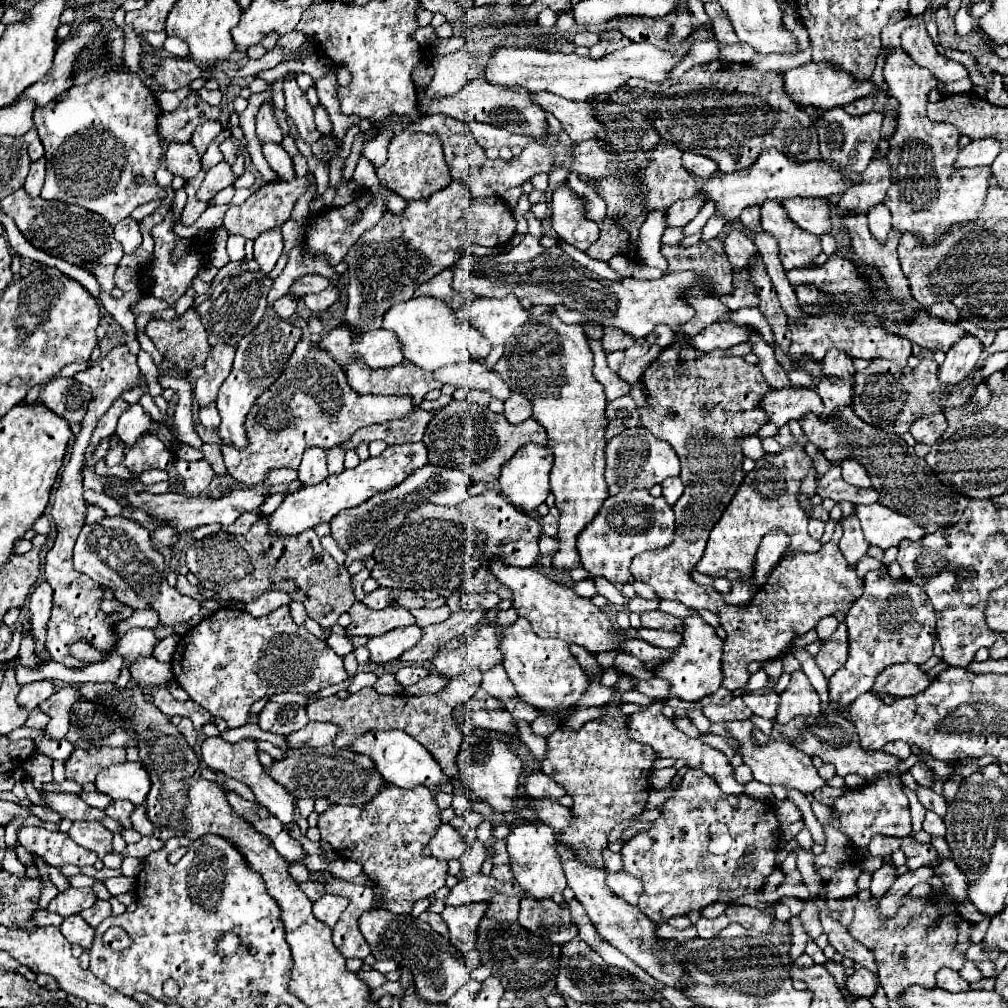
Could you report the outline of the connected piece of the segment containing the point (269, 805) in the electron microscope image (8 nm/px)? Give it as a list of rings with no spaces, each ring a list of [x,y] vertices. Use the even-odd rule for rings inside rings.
[[[221,736],[217,738],[207,738],[201,746],[201,762],[215,770],[215,772],[223,772],[227,774],[229,778],[235,778],[243,784],[247,784],[255,796],[257,796],[257,802],[261,806],[265,806],[273,816],[277,816],[283,824],[289,824],[293,820],[293,796],[289,792],[285,792],[285,788],[281,784],[277,784],[269,774],[265,774],[265,768],[261,766],[259,762],[259,748],[257,748],[257,740],[253,738],[245,738],[245,740],[239,740],[235,744],[229,744],[225,742]]]

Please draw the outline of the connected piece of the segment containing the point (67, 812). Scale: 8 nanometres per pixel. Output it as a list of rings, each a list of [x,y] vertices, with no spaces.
[[[47,794],[45,800],[51,810],[59,812],[63,818],[69,820],[103,820],[107,814],[103,810],[87,806],[77,794]]]

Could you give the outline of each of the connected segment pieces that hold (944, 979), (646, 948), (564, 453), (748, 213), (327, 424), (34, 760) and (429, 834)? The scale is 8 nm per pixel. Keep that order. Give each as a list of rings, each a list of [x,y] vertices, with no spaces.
[[[941,968],[935,978],[937,978],[937,986],[945,988],[949,992],[967,992],[969,990],[969,984],[955,970]]]
[[[557,844],[557,852],[561,856],[561,864],[567,876],[567,884],[569,888],[575,892],[575,898],[583,904],[583,908],[587,910],[593,926],[597,928],[597,932],[603,936],[603,940],[607,940],[609,944],[613,944],[617,950],[621,950],[623,954],[627,954],[635,964],[639,964],[647,974],[651,974],[655,980],[663,982],[665,986],[671,986],[675,990],[681,990],[681,980],[685,980],[685,968],[681,968],[681,964],[677,964],[677,956],[675,956],[675,940],[669,940],[669,946],[665,948],[665,952],[659,950],[661,944],[665,944],[663,938],[659,938],[655,934],[655,922],[651,922],[641,910],[639,906],[631,906],[625,904],[625,900],[621,900],[619,896],[615,896],[613,892],[609,892],[607,884],[605,884],[605,872],[589,866],[585,862],[581,862],[573,850],[569,850],[563,844]]]
[[[553,316],[547,324],[525,324],[525,326],[521,326],[521,328],[509,338],[509,342],[507,342],[507,346],[505,346],[505,352],[503,352],[501,360],[495,364],[493,370],[503,378],[505,384],[511,386],[513,392],[523,394],[523,396],[533,404],[533,418],[547,430],[547,436],[555,442],[555,446],[553,446],[555,464],[553,464],[553,470],[551,470],[551,492],[555,494],[555,506],[561,510],[561,518],[559,518],[559,528],[557,528],[559,550],[557,550],[557,554],[553,556],[553,566],[555,566],[557,570],[571,570],[571,568],[579,566],[579,552],[577,552],[577,546],[575,546],[579,532],[597,516],[597,512],[601,510],[601,504],[609,498],[609,488],[607,488],[607,482],[605,482],[605,476],[603,476],[603,472],[605,472],[605,444],[607,444],[607,442],[605,442],[605,428],[607,428],[605,406],[607,406],[607,400],[605,400],[605,388],[603,388],[603,386],[595,380],[595,376],[593,376],[593,352],[589,350],[589,344],[587,344],[587,338],[585,338],[585,330],[583,330],[583,326],[577,326],[577,324],[571,324],[571,326],[569,326],[569,324],[565,324],[565,322],[563,322],[561,318],[557,318],[557,316]]]
[[[749,206],[749,208],[743,208],[743,212],[741,212],[741,222],[745,224],[745,226],[749,226],[749,228],[759,228],[759,206]]]
[[[299,340],[289,364],[285,364],[285,372],[277,378],[277,384],[273,384],[269,392],[257,396],[253,412],[245,418],[245,432],[249,436],[247,448],[239,450],[233,448],[233,444],[221,444],[221,452],[229,474],[245,486],[255,486],[263,484],[271,470],[297,470],[307,448],[319,446],[329,450],[347,442],[363,426],[403,418],[415,408],[417,406],[413,406],[409,396],[355,394],[345,380],[345,372],[329,352],[313,348],[313,342],[309,340]]]
[[[33,753],[23,764],[32,781],[48,783],[53,780],[53,760],[43,754]]]
[[[389,784],[389,788],[383,788],[365,810],[333,804],[319,816],[317,826],[321,838],[329,842],[335,852],[363,866],[363,874],[375,884],[375,896],[383,900],[383,904],[373,904],[373,908],[411,916],[411,908],[417,900],[429,898],[445,886],[447,862],[421,854],[423,846],[433,838],[437,824],[441,824],[439,816],[441,810],[429,788],[417,786],[415,790],[405,790]]]

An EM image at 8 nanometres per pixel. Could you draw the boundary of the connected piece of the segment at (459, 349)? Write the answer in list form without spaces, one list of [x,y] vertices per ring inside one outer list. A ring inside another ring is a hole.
[[[411,298],[395,304],[383,318],[383,328],[393,330],[401,340],[403,354],[409,362],[425,370],[437,370],[447,364],[469,358],[487,358],[491,344],[477,332],[477,328],[457,320],[455,312],[437,298]]]

